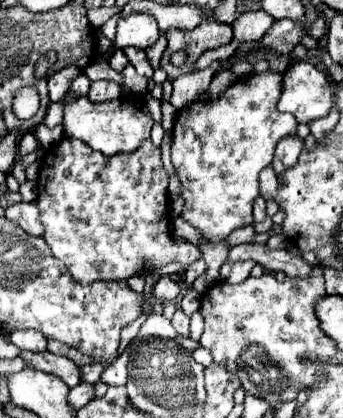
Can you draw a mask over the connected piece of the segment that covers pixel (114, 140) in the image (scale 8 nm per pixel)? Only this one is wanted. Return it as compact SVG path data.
M86 96L82 98L68 98L64 100L64 132L66 136L78 138L86 142L90 148L114 156L114 154L130 154L132 150L138 150L148 138L150 138L150 128L152 128L152 116L144 100L110 100L110 102L100 102L92 104L88 102Z

